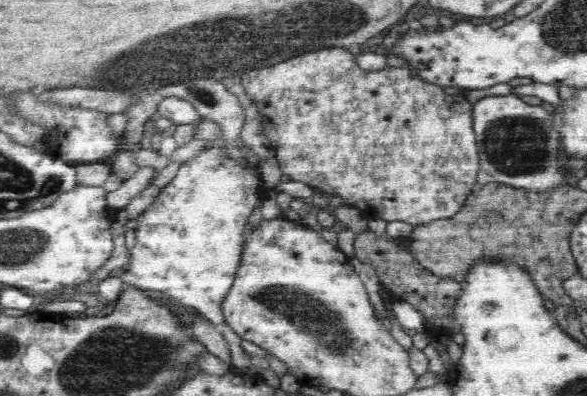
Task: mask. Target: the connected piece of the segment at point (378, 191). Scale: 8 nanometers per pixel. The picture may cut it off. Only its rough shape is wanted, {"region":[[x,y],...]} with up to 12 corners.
{"region":[[344,48],[240,75],[283,174],[454,216],[472,104]]}

